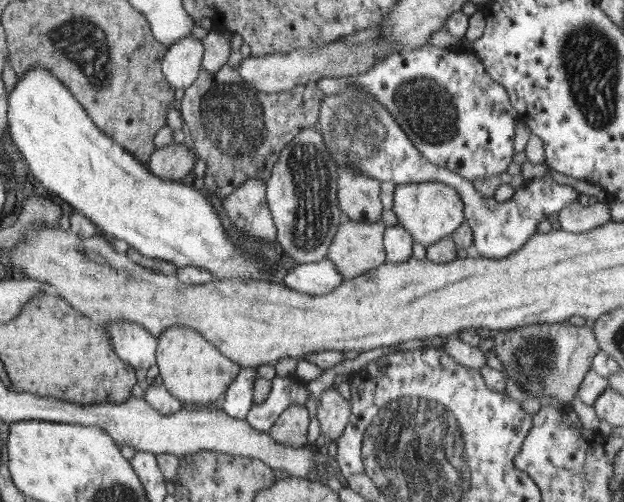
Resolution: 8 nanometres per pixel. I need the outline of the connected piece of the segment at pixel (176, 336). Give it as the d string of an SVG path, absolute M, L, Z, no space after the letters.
M169 327L157 338L155 359L164 387L183 405L209 405L223 397L239 375L241 367L219 351L216 344L191 327Z

